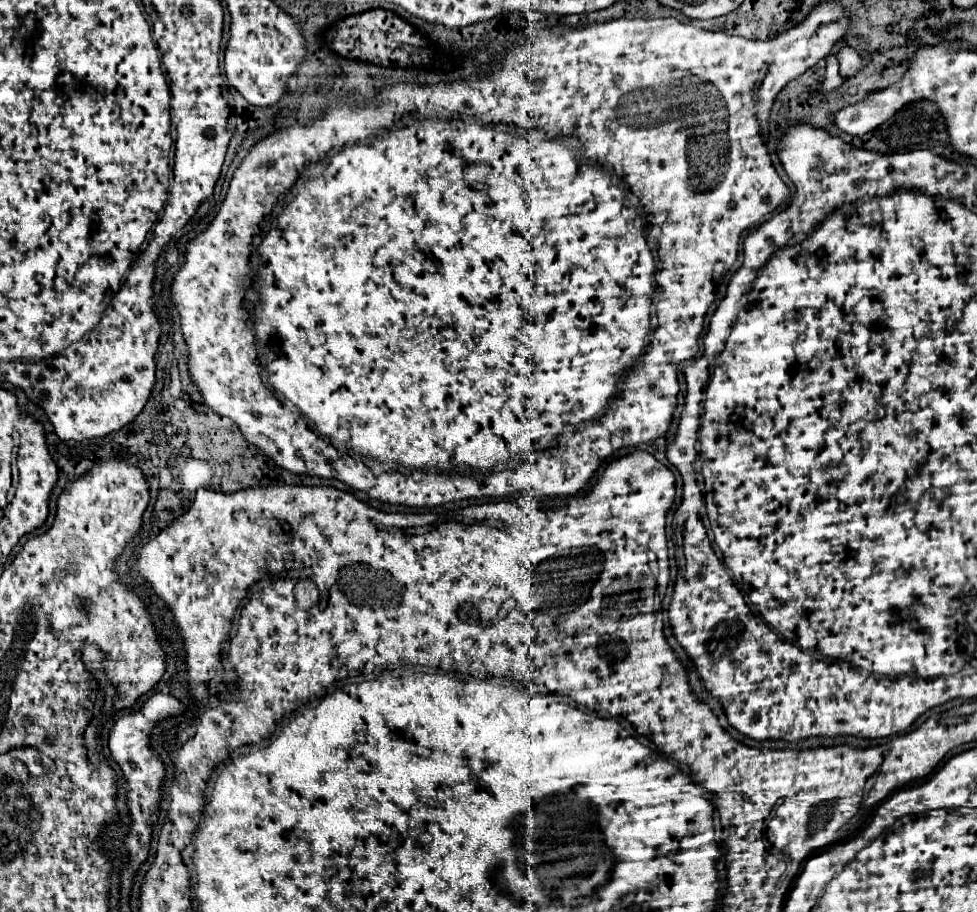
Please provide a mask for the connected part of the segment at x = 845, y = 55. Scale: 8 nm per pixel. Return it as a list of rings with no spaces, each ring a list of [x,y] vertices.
[[[843,47],[837,55],[841,61],[841,77],[845,77],[845,79],[855,75],[857,71],[861,71],[867,65],[867,61],[861,57],[861,53],[851,47]]]

